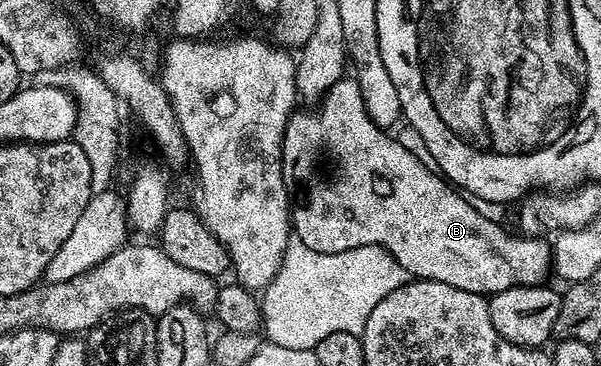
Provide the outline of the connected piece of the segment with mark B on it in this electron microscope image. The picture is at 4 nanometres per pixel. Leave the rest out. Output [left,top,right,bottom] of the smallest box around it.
[282,79,552,295]

